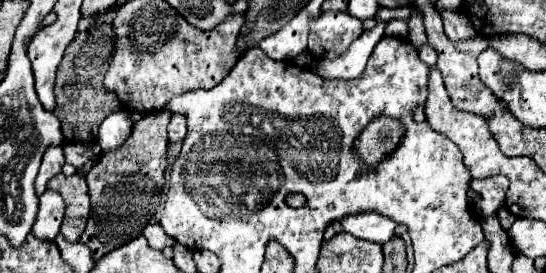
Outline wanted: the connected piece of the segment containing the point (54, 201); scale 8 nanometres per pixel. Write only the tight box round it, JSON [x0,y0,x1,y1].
[33,190,65,240]

